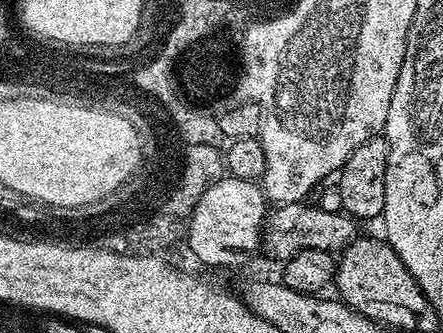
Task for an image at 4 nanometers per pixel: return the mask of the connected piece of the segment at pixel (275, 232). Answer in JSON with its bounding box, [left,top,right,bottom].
[262,203,358,262]

